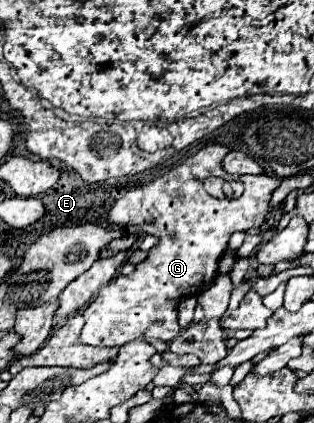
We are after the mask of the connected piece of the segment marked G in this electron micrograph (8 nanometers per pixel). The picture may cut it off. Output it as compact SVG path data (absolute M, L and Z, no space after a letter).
M207 145L181 165L169 169L167 173L159 175L155 181L137 187L117 199L109 213L109 223L113 225L137 225L145 233L159 237L159 245L149 251L149 257L137 265L137 269L131 275L119 275L109 285L105 285L99 295L83 309L85 327L81 331L81 343L93 345L93 347L121 347L125 343L131 343L139 337L157 337L163 341L171 341L179 335L181 327L177 323L177 303L183 297L197 295L205 287L209 287L217 273L217 259L227 249L229 237L235 231L249 231L253 227L261 227L267 213L269 213L269 201L271 193L279 187L277 177L269 175L245 175L245 193L237 197L235 201L227 199L215 199L203 189L203 181L207 177L225 177L227 171L221 167L221 159L231 149L225 145Z

